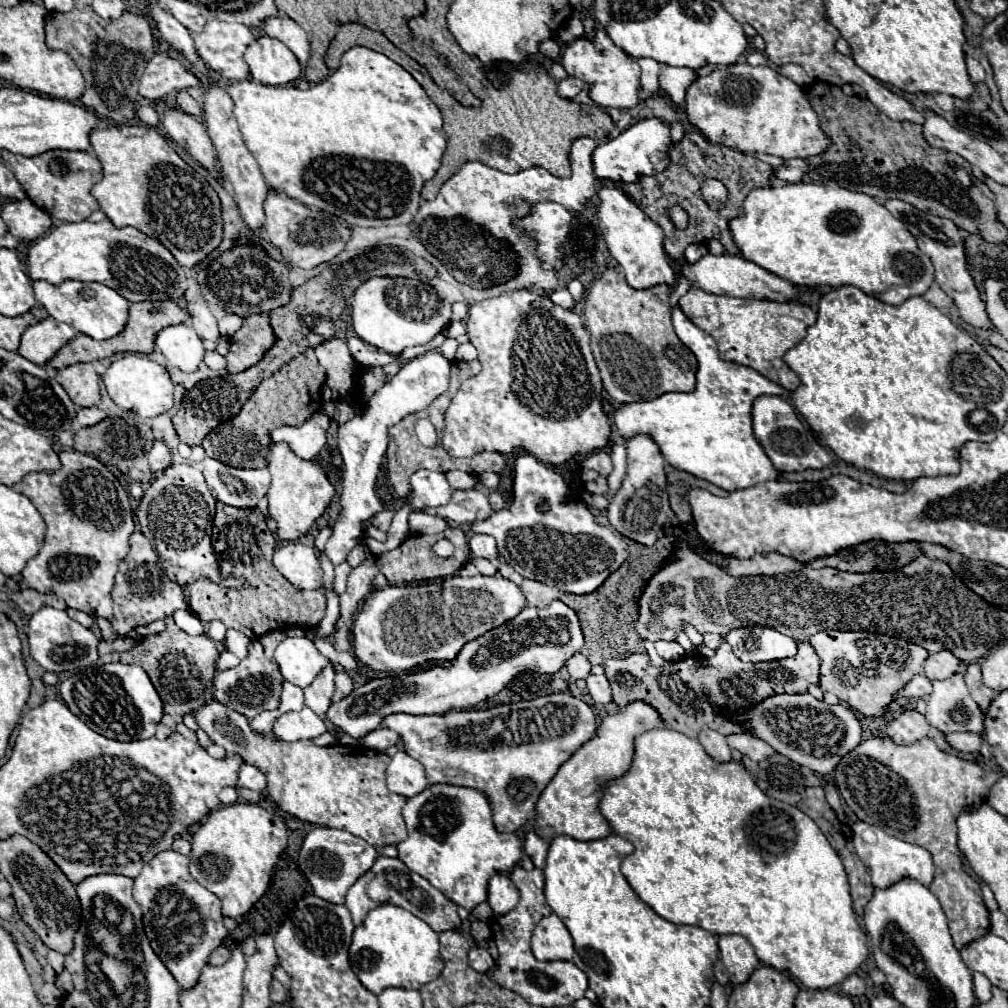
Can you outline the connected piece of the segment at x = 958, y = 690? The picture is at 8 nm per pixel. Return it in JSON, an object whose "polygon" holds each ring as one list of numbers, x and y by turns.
{"polygon":[[962,674,934,682,934,692,928,696,926,720,944,734,950,732,980,732,984,714,970,698]]}

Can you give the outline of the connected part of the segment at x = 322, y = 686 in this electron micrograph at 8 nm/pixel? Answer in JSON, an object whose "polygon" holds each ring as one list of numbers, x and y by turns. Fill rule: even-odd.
{"polygon":[[328,666,318,674,314,684,310,684,310,688,304,690,304,704,324,720,332,704,332,694,334,694,334,670]]}

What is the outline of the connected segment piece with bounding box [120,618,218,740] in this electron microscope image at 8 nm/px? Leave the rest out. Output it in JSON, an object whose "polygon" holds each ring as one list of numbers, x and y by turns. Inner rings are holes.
{"polygon":[[166,618,164,632,146,636,140,642,136,642,132,650,122,652,120,662,142,666,164,704,164,716,158,722,156,738,164,740,166,736,176,732,176,724,182,722,184,714,194,712,202,708,204,704,212,702,212,686,214,686,212,682,216,674,216,658,218,658,218,650,216,650,214,640,210,640,206,634,200,634,200,636,186,634,174,624,172,618]]}

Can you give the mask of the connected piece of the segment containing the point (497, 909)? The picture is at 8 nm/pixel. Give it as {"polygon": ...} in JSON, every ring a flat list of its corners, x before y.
{"polygon":[[500,872,490,880,488,904,492,906,494,916,502,916,518,904,518,890,514,888,514,884,506,872]]}

